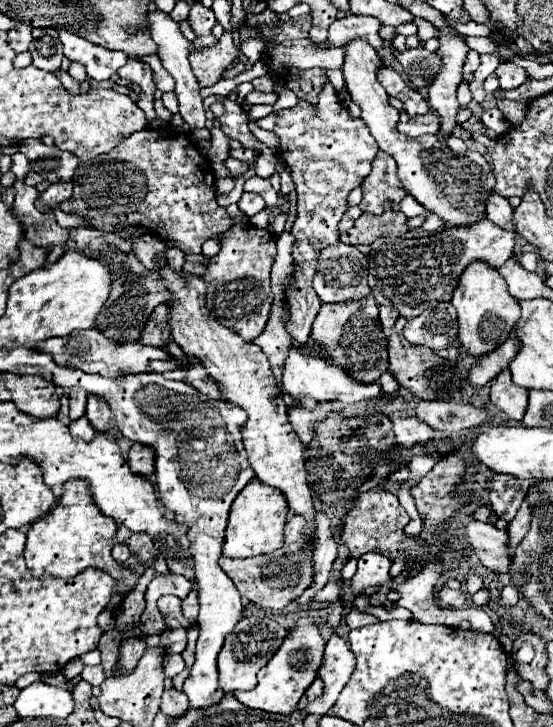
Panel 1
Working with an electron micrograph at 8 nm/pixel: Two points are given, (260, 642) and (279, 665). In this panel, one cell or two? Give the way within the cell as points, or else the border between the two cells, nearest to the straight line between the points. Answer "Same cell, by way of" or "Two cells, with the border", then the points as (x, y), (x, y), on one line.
Two cells, with the border (249, 691), (254, 689), (254, 686), (257, 686), (257, 673), (267, 665), (273, 658), (273, 655), (279, 650), (285, 637), (288, 637), (288, 631)

